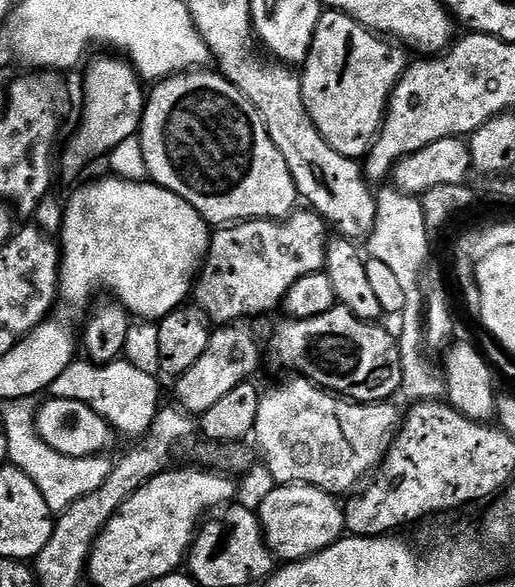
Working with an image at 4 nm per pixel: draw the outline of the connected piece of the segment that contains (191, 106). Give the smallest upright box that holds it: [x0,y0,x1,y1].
[140,70,300,226]

